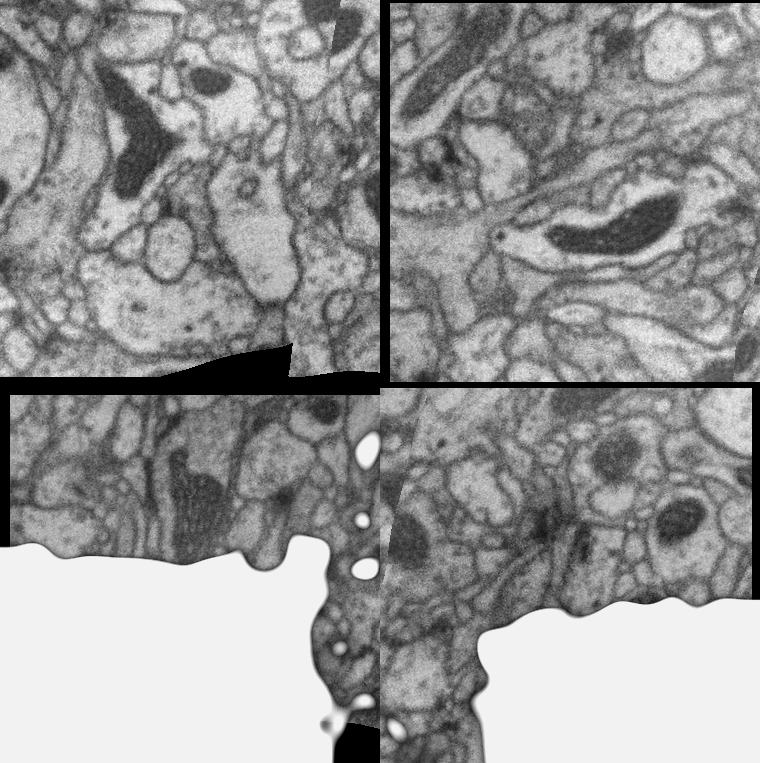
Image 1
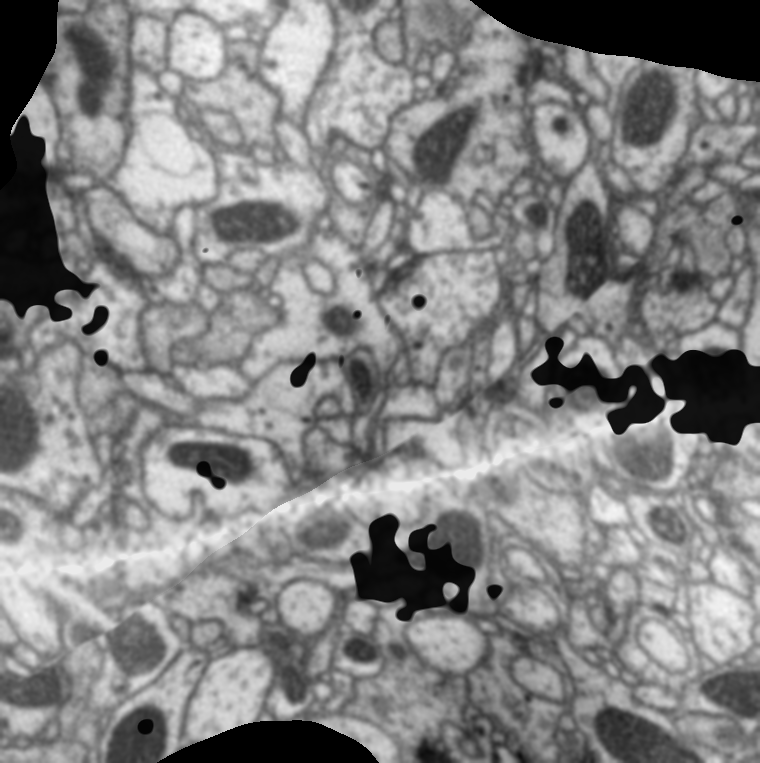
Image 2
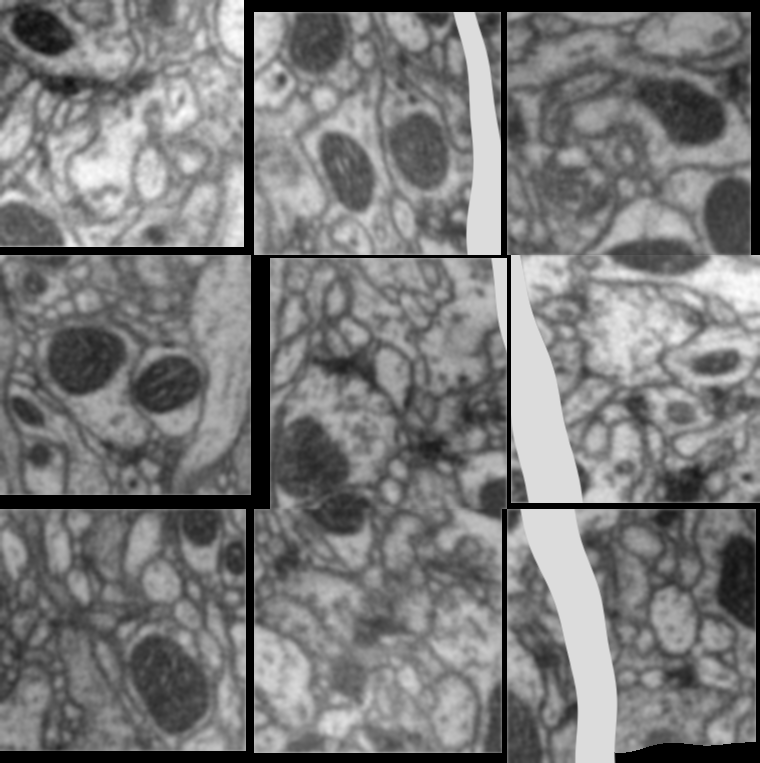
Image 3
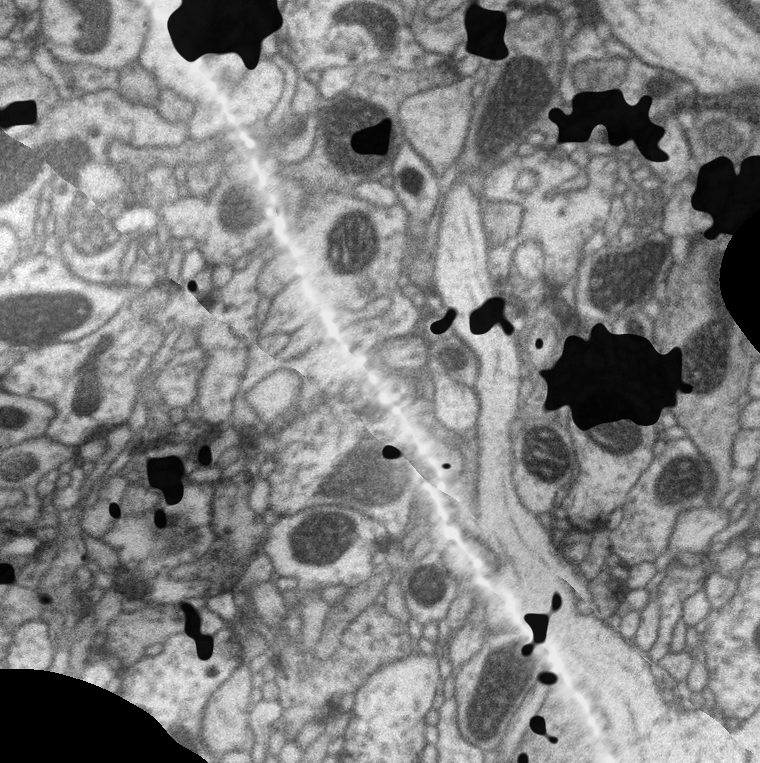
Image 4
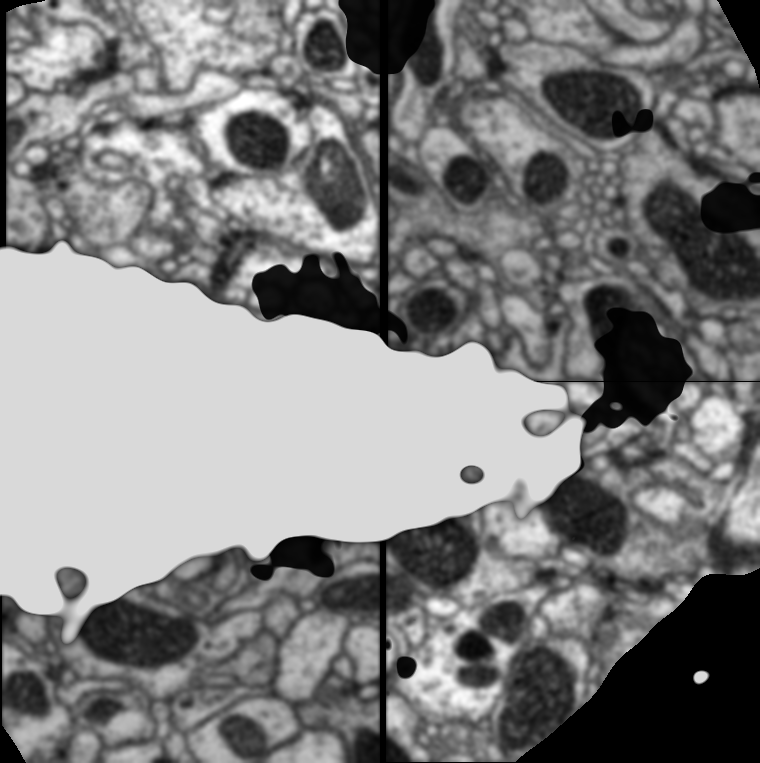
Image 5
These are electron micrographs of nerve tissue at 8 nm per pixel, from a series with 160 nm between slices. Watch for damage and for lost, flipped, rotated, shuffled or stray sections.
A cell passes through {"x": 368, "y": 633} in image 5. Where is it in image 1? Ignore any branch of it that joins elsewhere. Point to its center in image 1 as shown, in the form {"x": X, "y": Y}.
{"x": 675, "y": 50}

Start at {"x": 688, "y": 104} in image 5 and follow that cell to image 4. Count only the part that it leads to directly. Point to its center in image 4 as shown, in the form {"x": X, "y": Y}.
{"x": 748, "y": 446}

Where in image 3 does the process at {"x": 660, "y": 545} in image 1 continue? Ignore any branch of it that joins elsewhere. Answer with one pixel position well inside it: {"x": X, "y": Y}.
{"x": 16, "y": 128}

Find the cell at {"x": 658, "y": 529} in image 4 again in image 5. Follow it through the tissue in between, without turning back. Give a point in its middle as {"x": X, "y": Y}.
{"x": 607, "y": 106}

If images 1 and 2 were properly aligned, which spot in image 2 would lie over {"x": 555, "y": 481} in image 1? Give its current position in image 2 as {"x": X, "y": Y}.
{"x": 601, "y": 640}

